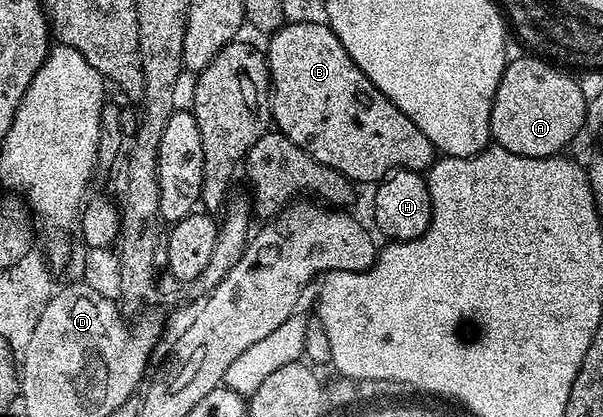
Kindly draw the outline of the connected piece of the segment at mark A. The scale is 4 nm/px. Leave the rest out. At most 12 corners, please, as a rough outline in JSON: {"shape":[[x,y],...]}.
{"shape":[[543,58],[505,65],[486,126],[527,158],[573,145],[579,81]]}

